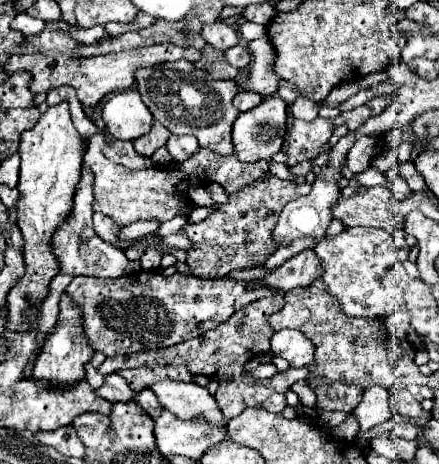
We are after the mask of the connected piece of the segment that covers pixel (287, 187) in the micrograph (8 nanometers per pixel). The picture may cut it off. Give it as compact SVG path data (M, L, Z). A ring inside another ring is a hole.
M270 176L266 182L256 182L244 186L236 194L230 194L230 202L218 206L206 220L192 224L188 222L182 230L190 238L192 248L186 250L186 264L196 278L222 278L232 270L244 270L262 266L268 256L278 248L272 238L272 230L278 222L282 208L304 194L310 192L310 184L294 184L290 180L280 180Z

